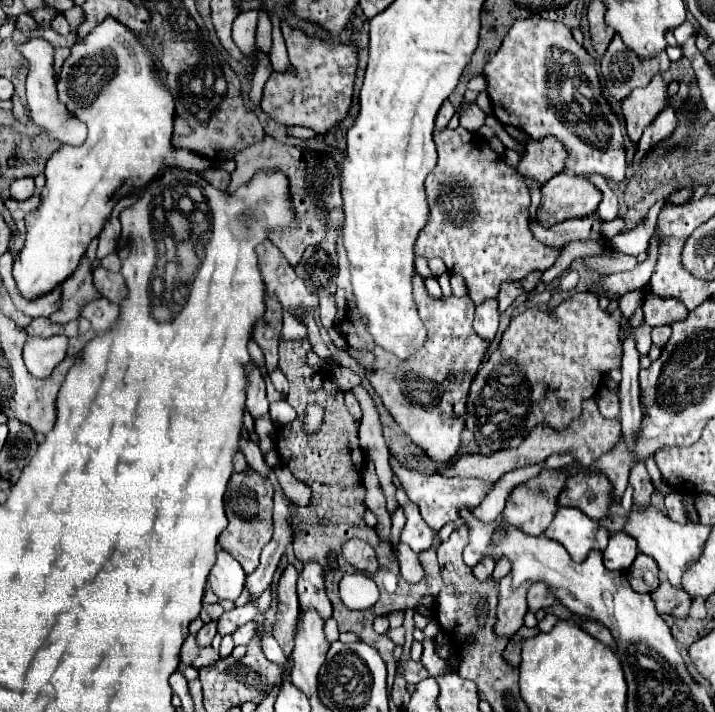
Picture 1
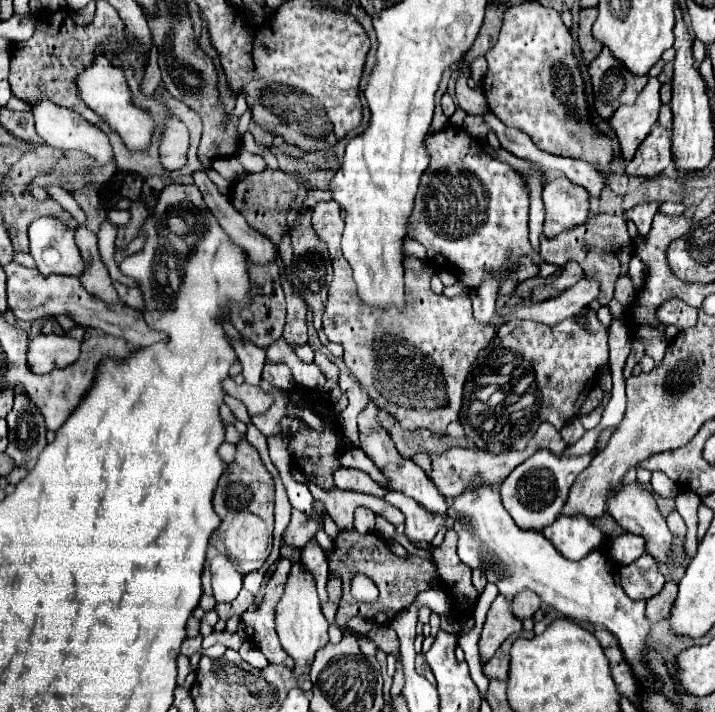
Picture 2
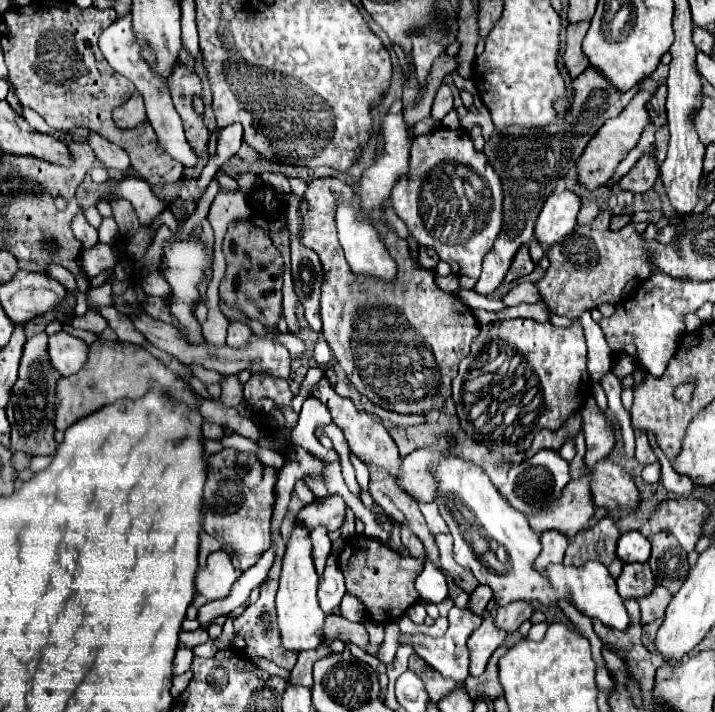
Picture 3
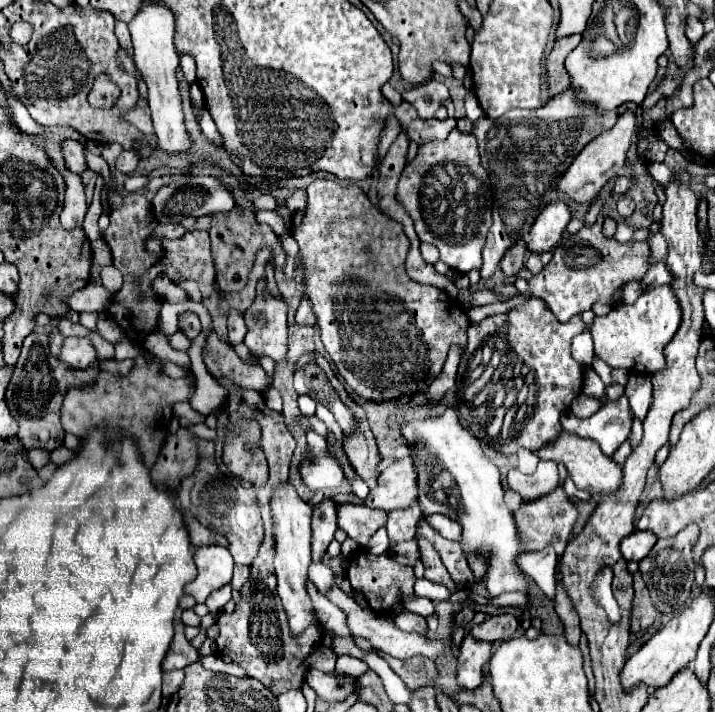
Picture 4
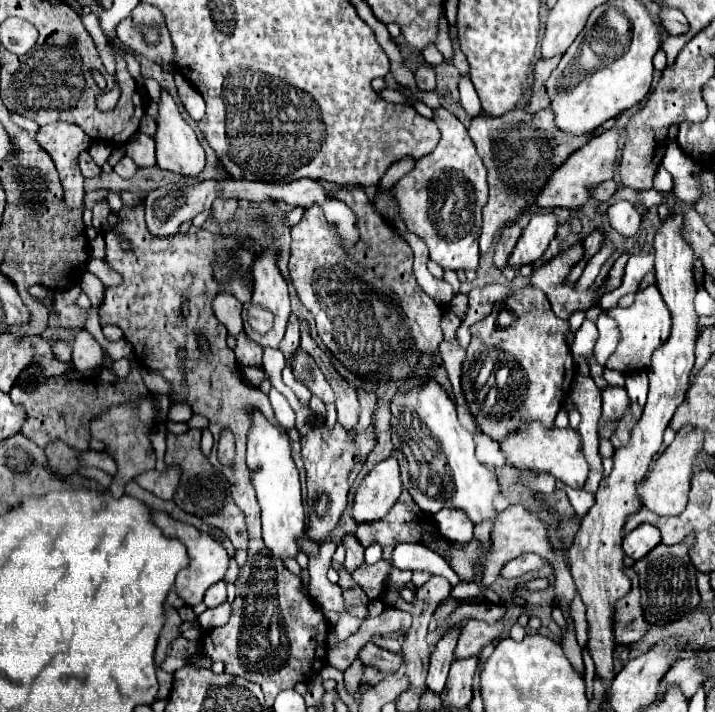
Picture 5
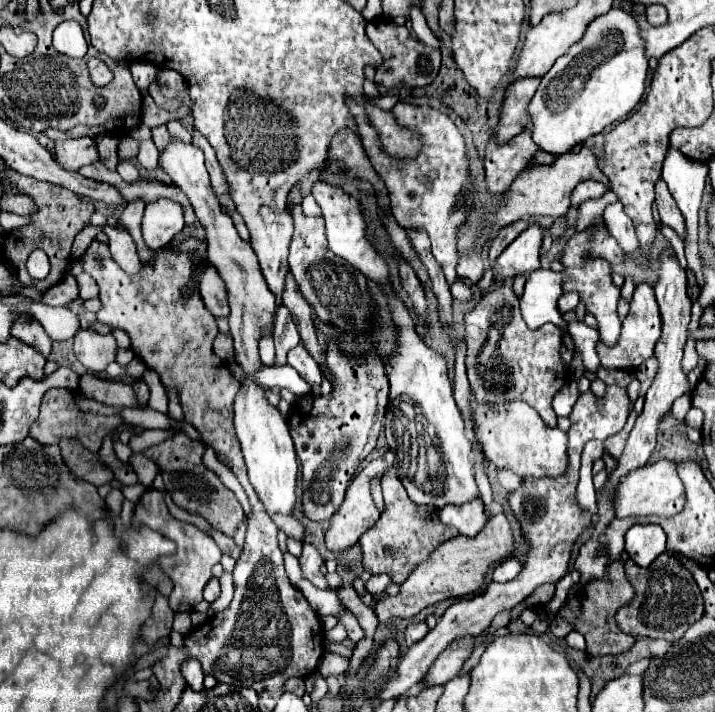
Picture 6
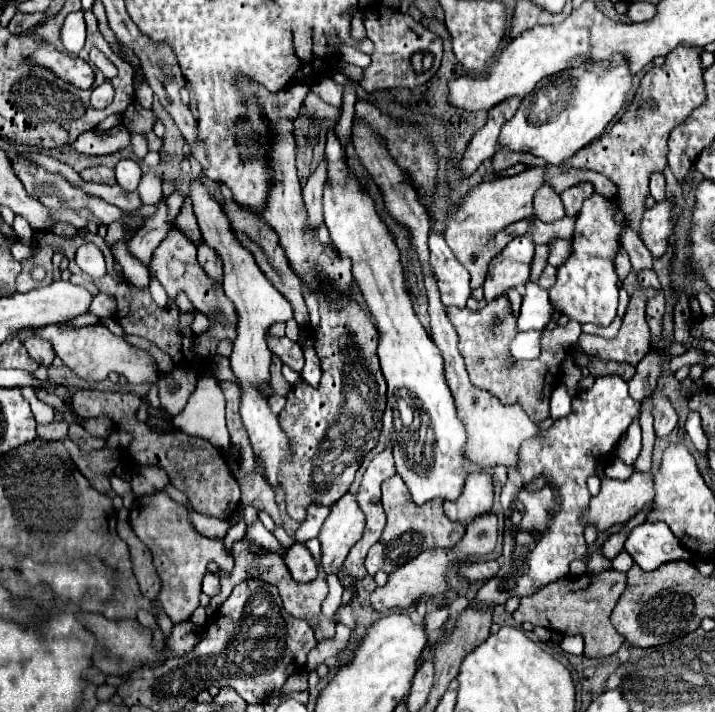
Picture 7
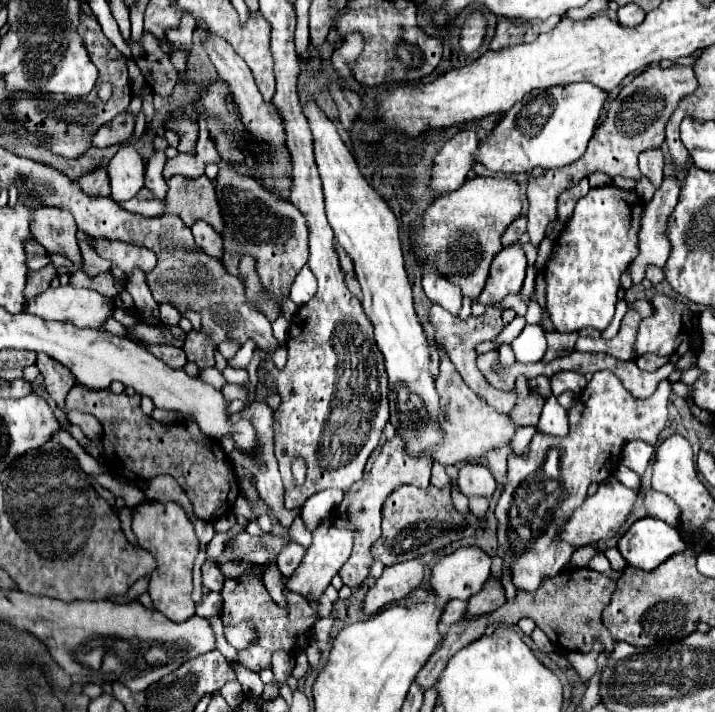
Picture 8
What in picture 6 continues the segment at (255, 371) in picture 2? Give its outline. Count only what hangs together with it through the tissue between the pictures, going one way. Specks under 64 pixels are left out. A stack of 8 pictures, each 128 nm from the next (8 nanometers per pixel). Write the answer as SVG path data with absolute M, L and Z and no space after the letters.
M210 266L200 276L200 294L206 304L206 308L216 318L228 318L230 316L230 304L228 304L228 292L224 280L218 276L216 268Z

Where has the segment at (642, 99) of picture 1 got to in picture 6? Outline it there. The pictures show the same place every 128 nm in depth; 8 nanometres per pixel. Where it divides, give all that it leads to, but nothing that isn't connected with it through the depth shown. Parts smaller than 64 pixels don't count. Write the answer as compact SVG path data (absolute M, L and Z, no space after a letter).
M582 148L578 154L574 154L574 152L562 154L562 156L558 156L558 160L554 164L538 166L538 168L534 166L528 172L524 172L522 176L518 176L502 200L504 206L488 222L496 230L496 228L502 228L502 226L512 224L516 220L528 220L530 216L542 216L544 214L544 216L560 218L568 212L572 190L582 180L598 180L598 182L608 184L608 178L598 168L598 156L592 152L592 148Z

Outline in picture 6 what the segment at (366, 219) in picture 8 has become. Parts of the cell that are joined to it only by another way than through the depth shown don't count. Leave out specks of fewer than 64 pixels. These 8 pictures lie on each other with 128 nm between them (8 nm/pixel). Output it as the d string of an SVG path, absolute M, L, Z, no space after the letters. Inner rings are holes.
M316 182L312 186L312 192L314 200L318 202L318 206L322 208L322 216L326 220L326 238L328 238L328 248L348 260L356 270L360 270L362 274L366 274L368 278L372 280L378 280L382 284L386 284L386 290L390 292L388 288L388 264L380 258L380 254L374 250L374 246L366 240L364 236L364 230L366 230L366 220L362 216L362 208L358 204L358 200L354 200L352 196L348 196L346 192L342 192L340 186L332 186L332 184L326 184L326 182ZM390 300L392 316L400 328L400 348L390 358L390 402L386 410L386 440L396 454L394 470L402 480L410 500L416 504L432 504L444 508L446 504L464 504L476 500L478 484L474 480L474 464L470 460L472 442L466 436L464 420L452 396L446 360L430 350L414 330L414 322L400 300ZM418 416L422 428L418 428Z

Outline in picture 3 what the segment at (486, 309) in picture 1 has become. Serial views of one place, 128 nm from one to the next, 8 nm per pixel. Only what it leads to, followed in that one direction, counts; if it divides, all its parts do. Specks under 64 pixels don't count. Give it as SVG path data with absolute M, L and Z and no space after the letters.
M586 68L576 80L574 80L574 100L570 108L570 116L566 120L560 120L552 124L552 128L544 130L526 130L526 128L508 128L506 134L494 132L490 140L486 140L484 154L496 168L496 172L502 178L504 184L504 228L494 242L492 252L486 254L482 264L482 274L474 286L474 292L478 294L492 294L504 280L514 254L518 248L534 236L534 222L542 210L542 204L546 196L550 196L550 190L556 188L558 178L564 178L572 166L576 166L580 154L584 152L590 138L596 134L596 130L608 120L622 112L622 108L632 100L632 96L640 90L640 84L636 88L630 88L628 92L620 92L604 80L604 76L598 76L596 68Z

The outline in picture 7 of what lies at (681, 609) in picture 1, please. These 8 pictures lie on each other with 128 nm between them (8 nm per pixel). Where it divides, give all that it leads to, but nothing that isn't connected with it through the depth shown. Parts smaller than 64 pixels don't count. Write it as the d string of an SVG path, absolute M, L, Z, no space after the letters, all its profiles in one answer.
M610 570L602 574L566 576L562 580L556 580L540 588L532 596L522 598L518 610L512 616L518 624L530 622L534 626L544 626L564 636L580 634L584 638L584 656L604 658L616 654L624 642L624 636L620 636L610 622L612 608L616 606L624 588L626 588L626 574L618 570Z

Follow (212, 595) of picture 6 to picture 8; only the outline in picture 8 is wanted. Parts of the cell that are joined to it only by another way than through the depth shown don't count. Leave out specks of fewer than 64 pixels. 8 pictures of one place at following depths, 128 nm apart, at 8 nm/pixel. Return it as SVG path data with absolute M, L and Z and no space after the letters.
M206 560L202 566L202 584L212 590L212 592L220 592L222 584L224 584L224 576L218 568L218 562L210 562Z

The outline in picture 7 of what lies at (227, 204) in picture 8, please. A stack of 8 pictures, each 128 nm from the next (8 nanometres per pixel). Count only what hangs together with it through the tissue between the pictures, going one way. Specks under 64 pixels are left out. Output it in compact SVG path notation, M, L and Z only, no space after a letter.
M322 160L318 164L318 168L312 172L312 176L308 176L306 184L304 184L304 204L308 210L308 224L312 224L312 228L316 230L322 224L322 186L328 180L328 168L326 168L326 160Z

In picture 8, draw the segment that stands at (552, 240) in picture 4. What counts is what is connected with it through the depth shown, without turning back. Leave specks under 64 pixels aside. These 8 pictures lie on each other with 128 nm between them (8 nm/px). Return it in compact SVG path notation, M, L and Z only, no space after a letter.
M522 244L502 248L490 266L490 278L478 296L480 304L496 304L508 294L518 294L526 276L526 254Z

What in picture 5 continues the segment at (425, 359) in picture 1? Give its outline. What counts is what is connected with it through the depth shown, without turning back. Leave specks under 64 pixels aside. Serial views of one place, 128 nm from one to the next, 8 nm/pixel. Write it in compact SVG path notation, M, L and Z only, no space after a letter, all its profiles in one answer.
M340 188L334 192L336 198L346 202L348 208L356 214L360 238L354 246L344 248L332 224L324 220L322 208L318 204L310 206L304 212L302 220L290 230L290 280L298 292L300 302L314 314L318 336L346 370L350 370L370 386L380 386L386 382L404 382L414 374L416 364L422 360L422 356L432 356L444 342L444 332L440 328L444 306L440 306L434 298L420 290L412 274L412 248L386 222L386 218L374 210L368 196L360 188Z

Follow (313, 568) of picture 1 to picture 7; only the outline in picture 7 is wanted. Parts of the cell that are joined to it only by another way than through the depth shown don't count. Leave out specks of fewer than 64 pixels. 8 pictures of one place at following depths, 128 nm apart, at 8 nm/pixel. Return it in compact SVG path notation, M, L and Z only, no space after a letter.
M320 298L320 328L316 330L316 334L312 334L312 338L322 362L320 386L314 388L304 380L298 380L288 392L288 402L278 416L280 426L288 434L292 444L292 458L280 470L280 484L286 490L286 510L290 518L298 522L306 520L306 512L312 504L328 508L348 492L364 456L378 442L382 430L382 414L386 408L386 380L380 372L376 354L378 332L368 312L364 312L356 302L350 302L346 308L342 308Z

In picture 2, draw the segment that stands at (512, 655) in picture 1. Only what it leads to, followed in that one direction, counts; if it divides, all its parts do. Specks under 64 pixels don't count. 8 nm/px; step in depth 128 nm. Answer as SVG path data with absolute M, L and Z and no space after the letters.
M512 634L510 638L506 638L506 642L496 650L496 654L488 660L488 664L484 666L484 674L488 678L508 678L508 668L510 668L510 646L512 642L518 638L520 634Z

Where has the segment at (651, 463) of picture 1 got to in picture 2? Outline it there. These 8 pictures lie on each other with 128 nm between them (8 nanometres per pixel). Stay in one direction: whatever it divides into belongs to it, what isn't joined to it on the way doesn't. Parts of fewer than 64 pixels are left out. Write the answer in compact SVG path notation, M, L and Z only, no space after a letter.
M652 472L650 483L655 494L662 498L675 499L679 494L679 488L676 483L670 480L663 472Z

